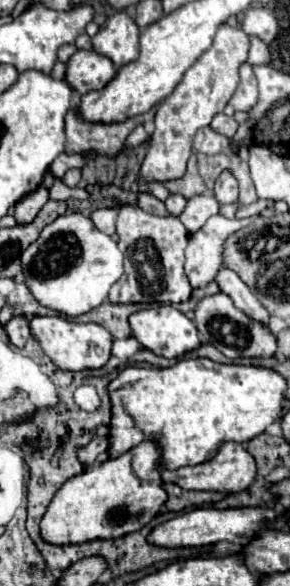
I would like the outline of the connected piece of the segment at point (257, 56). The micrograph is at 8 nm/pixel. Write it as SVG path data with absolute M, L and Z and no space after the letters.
M251 37L251 51L249 51L249 59L247 59L249 65L267 65L269 63L269 49L267 45L257 39L257 37Z

